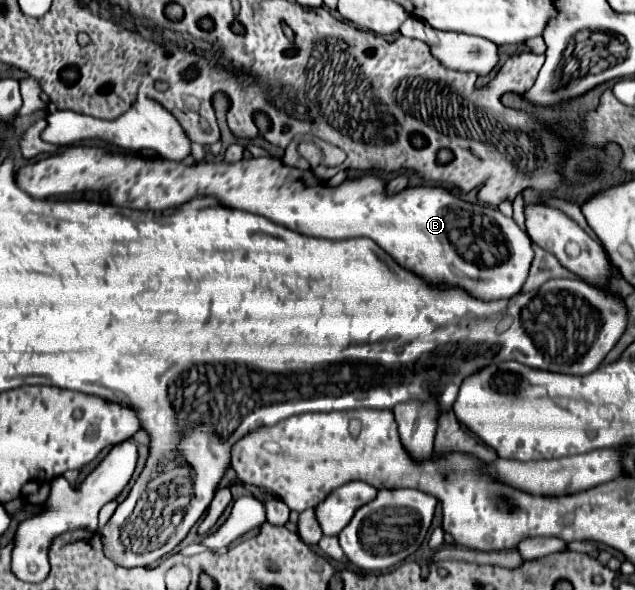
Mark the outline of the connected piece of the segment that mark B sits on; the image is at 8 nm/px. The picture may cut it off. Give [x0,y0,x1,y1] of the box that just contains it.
[16,146,534,300]

